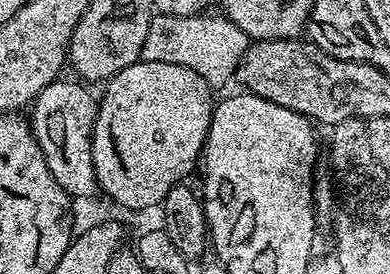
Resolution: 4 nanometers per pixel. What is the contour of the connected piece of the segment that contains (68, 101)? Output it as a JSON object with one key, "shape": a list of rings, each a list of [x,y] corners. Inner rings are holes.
{"shape":[[[72,81],[47,84],[47,88],[33,99],[33,114],[30,113],[28,119],[51,176],[55,176],[59,188],[63,188],[70,199],[77,200],[89,198],[93,193],[96,195],[99,190],[93,167],[93,125],[97,119],[98,99],[95,94],[93,98],[88,85]]]}

